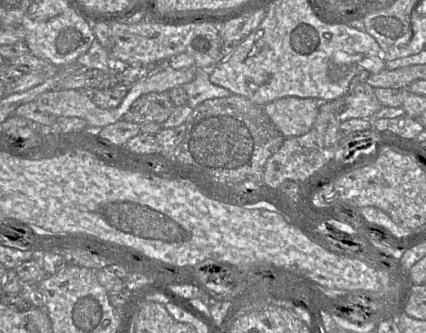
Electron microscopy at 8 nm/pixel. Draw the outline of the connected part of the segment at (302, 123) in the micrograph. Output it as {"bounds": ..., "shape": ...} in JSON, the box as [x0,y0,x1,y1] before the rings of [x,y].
{"bounds":[263,97,320,138],"shape":[[[282,97],[263,106],[264,112],[284,138],[309,132],[319,113],[320,102],[313,98]]]}

